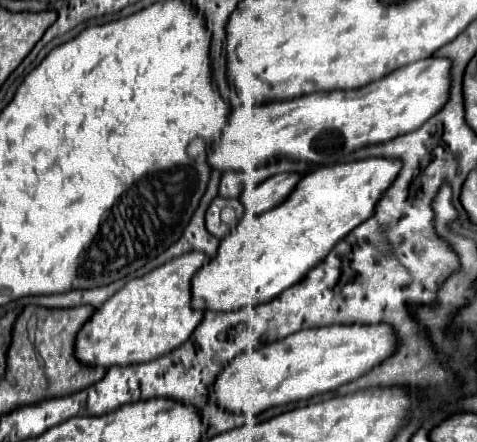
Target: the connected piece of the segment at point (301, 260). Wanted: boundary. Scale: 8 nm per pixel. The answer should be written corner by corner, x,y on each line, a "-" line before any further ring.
369,156
363,160
321,166
305,174
283,204
261,216
245,216
247,222
243,218
237,228
221,240
217,256
195,274
193,308
229,312
241,306
265,304
267,300
273,300
279,292
287,290
291,284
297,284
311,268
315,268
315,264
323,262
331,248
335,248
335,244
341,242
351,230
355,230
359,224
375,214
377,202
387,192
387,186
391,186
393,180
399,176
399,172
401,160

